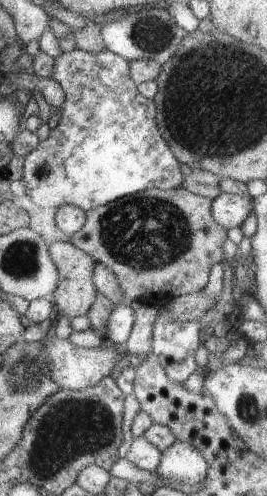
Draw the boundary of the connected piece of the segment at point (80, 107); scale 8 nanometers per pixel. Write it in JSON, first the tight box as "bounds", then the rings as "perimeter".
{"bounds":[23,47,185,212],"perimeter":[[[79,47],[55,59],[51,79],[59,83],[66,95],[61,119],[51,135],[26,156],[23,165],[23,185],[35,205],[53,209],[73,205],[87,212],[146,189],[181,188],[185,176],[181,173],[180,162],[157,127],[157,105],[154,99],[147,99],[139,93],[131,78],[129,64],[111,51],[103,49],[93,54]]]}

